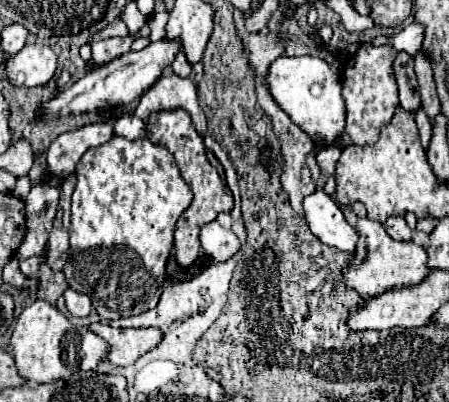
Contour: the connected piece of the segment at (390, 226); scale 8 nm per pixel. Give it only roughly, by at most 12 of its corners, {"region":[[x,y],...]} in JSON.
{"region":[[399,215],[383,223],[393,239],[411,241],[413,231]]}

